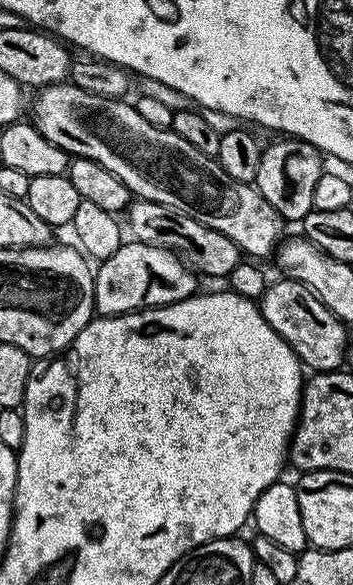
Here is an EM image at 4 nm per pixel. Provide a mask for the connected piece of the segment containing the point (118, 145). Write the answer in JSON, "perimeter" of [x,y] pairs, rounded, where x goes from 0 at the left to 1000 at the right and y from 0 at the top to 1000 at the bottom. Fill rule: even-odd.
{"perimeter":[[[198,140],[142,144],[136,150],[108,152],[96,164],[99,179],[88,191],[99,197],[93,210],[105,224],[139,236],[139,243],[173,250],[193,268],[261,274],[297,284],[309,297],[354,311],[374,337],[456,345],[456,352],[479,352],[490,359],[513,359],[513,366],[535,366],[535,373],[558,373],[558,379],[637,400],[637,407],[660,412],[680,432],[700,441],[765,439],[805,409],[802,371],[773,359],[773,352],[762,352],[762,345],[751,345],[731,321],[649,304],[649,297],[626,291],[618,272],[569,263],[569,256],[555,256],[541,244],[524,243],[524,236],[501,236],[501,229],[482,219],[448,219],[411,209],[411,202],[388,195],[380,176],[357,169],[286,168],[286,161],[252,161],[252,154],[229,154]]]}

